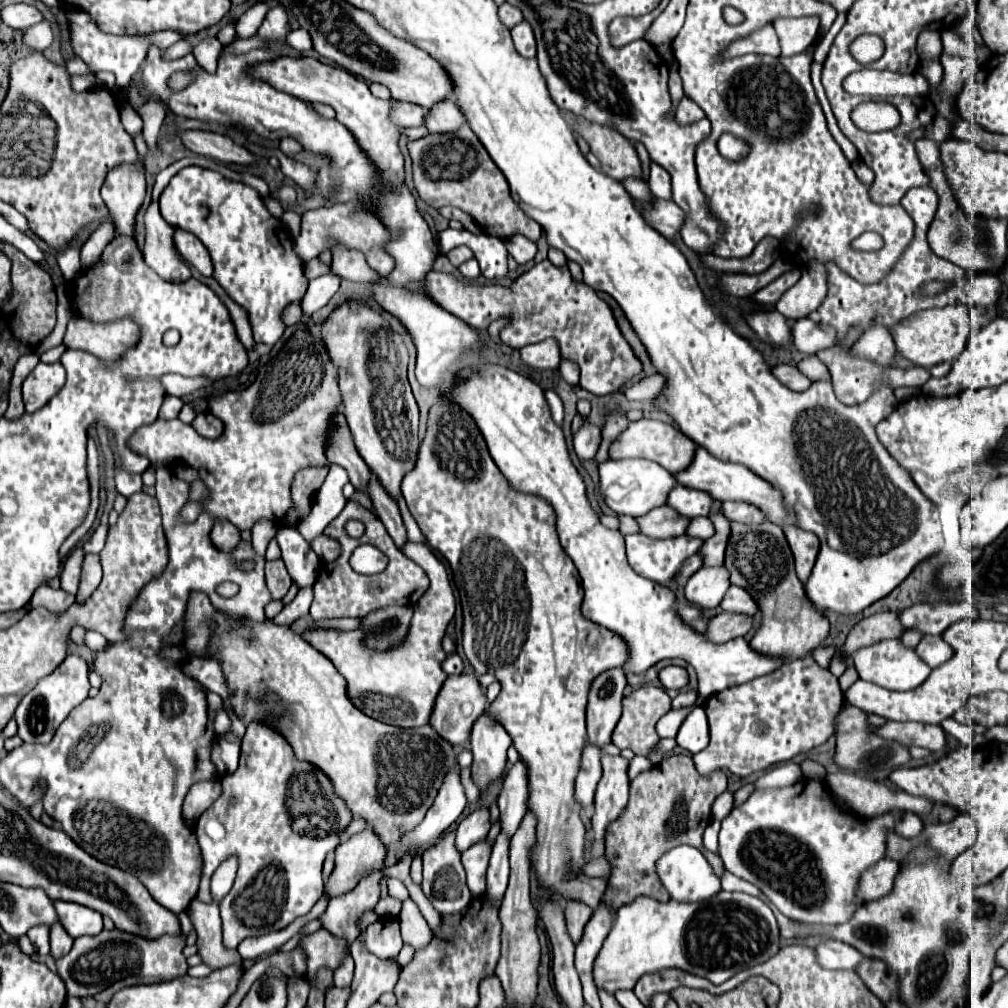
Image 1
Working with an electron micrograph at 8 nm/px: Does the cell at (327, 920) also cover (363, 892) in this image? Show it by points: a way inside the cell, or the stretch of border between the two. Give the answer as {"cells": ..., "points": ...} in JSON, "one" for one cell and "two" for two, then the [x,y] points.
{"cells":"one","points":[[349,909]]}

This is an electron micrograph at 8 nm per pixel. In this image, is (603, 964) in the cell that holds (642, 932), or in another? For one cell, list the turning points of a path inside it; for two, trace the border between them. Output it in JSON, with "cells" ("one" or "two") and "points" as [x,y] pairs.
{"cells":"one","points":[[623,963]]}

